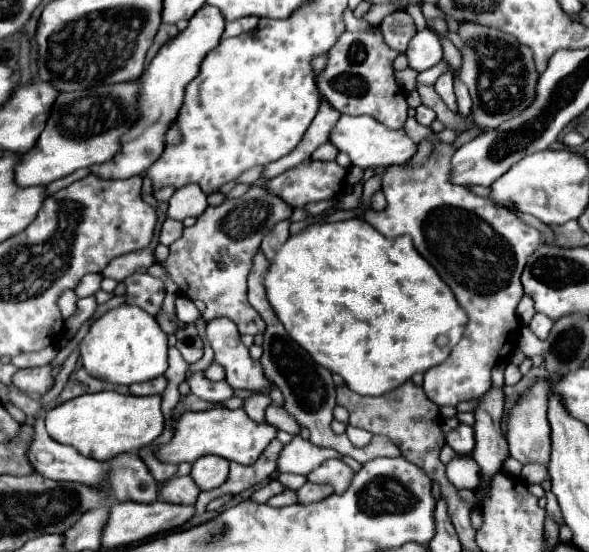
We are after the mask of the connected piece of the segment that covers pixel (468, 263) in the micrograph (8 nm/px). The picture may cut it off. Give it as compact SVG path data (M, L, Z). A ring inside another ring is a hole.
M435 143L431 155L425 159L425 163L417 167L403 167L403 165L389 165L383 167L381 173L381 191L385 193L387 207L385 211L365 211L365 219L385 237L399 237L399 235L411 235L415 249L421 253L423 259L427 259L439 277L451 287L457 303L467 313L469 321L465 325L465 333L457 347L449 353L449 359L445 363L429 369L423 373L423 391L439 407L455 407L461 401L477 399L485 395L491 387L491 369L501 359L507 359L509 353L515 349L517 343L517 331L519 331L519 319L515 315L515 307L519 299L523 297L521 287L521 271L525 267L525 259L541 245L541 231L535 227L529 227L519 217L515 217L513 211L493 203L487 197L477 197L469 191L465 185L453 185L449 181L451 171L451 157L455 147L451 143Z

